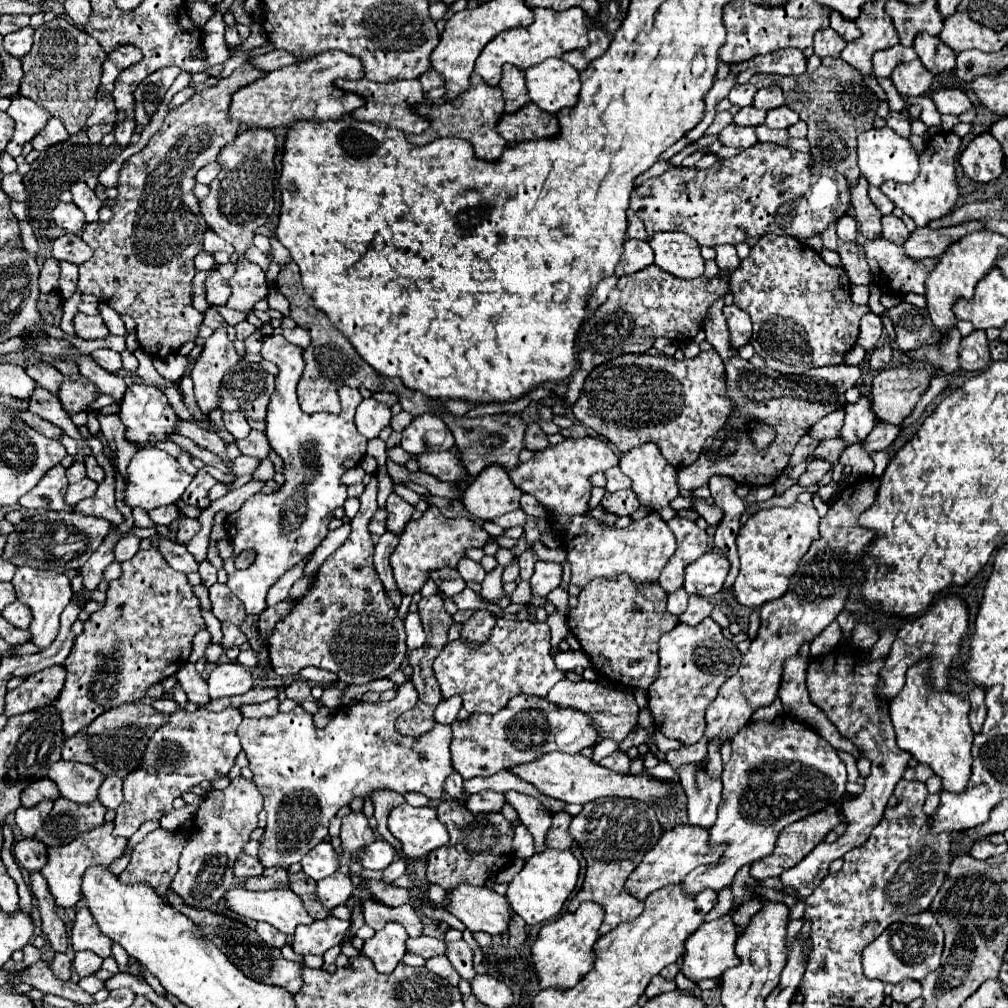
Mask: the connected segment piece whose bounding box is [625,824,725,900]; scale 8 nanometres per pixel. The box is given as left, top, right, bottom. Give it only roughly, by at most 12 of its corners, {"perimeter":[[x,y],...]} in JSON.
{"perimeter":[[675,826],[643,856],[625,888],[637,900],[713,864],[709,830]]}

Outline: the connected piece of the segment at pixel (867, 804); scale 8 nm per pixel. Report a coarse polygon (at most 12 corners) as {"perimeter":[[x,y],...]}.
{"perimeter":[[847,646],[811,658],[811,702],[871,760],[849,822],[781,874],[805,900],[829,864],[867,840],[907,770],[889,708],[883,660]]}

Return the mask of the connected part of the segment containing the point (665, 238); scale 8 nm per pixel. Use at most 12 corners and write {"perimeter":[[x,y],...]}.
{"perimeter":[[683,232],[649,240],[655,264],[677,276],[705,270],[699,244]]}

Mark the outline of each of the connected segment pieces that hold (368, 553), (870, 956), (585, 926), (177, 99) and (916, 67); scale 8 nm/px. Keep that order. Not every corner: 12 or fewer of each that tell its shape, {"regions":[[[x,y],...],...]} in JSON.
{"regions":[[[367,524],[269,638],[271,668],[345,684],[399,670],[405,630],[373,568]],[[927,910],[863,952],[863,974],[921,982],[941,966],[943,930]],[[585,902],[547,922],[531,946],[541,988],[591,970],[603,908]],[[187,86],[185,90],[177,92],[171,102],[169,110],[187,102],[195,90]],[[921,60],[899,64],[891,80],[901,98],[925,94],[933,76]]]}

